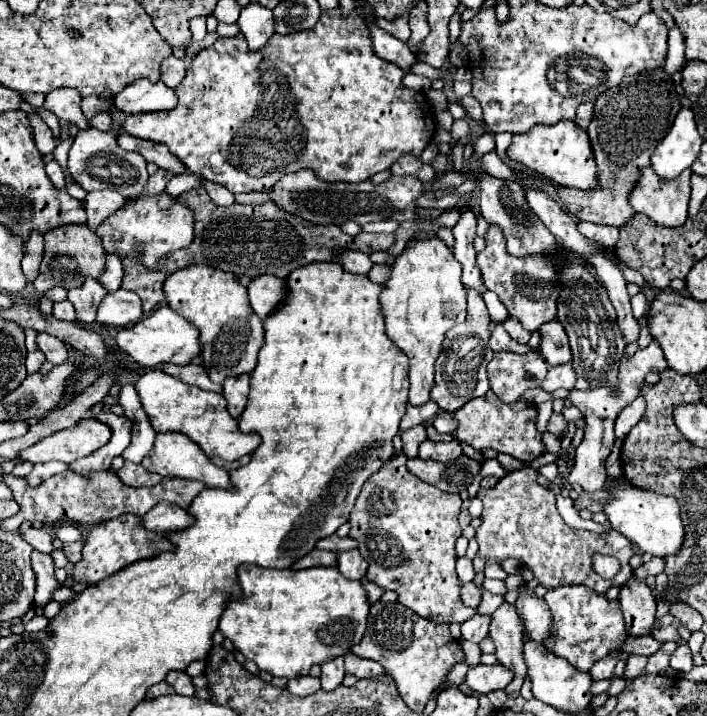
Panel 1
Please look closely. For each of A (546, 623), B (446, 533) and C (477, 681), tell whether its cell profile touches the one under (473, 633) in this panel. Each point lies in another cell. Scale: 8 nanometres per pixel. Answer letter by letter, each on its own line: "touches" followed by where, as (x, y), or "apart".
A: apart
B: touches (469, 618)
C: apart

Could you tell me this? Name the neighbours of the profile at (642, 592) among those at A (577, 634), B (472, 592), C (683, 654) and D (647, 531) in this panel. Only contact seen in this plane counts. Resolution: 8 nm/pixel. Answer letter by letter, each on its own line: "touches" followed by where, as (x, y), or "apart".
A: touches (623, 617)
B: apart
C: apart
D: apart

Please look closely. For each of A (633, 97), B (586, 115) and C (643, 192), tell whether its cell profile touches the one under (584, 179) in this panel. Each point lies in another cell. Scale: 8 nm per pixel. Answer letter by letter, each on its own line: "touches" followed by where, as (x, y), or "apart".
A: touches (596, 166)
B: touches (579, 126)
C: apart

